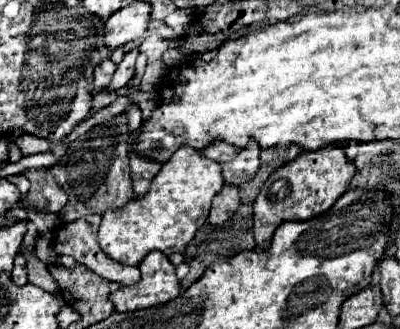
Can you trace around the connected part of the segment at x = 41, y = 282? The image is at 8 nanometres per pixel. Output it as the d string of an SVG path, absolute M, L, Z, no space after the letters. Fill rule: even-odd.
M21 249L21 253L27 259L27 267L29 267L29 283L35 283L37 287L45 289L45 291L57 291L57 281L51 277L49 267L45 263L41 263L39 259L35 259L35 255L31 255L27 249Z

